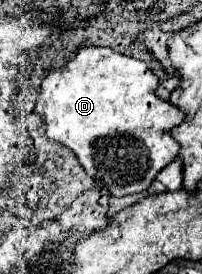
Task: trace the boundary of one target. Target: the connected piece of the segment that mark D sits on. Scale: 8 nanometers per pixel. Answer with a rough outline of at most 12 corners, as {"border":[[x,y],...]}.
{"border":[[80,49],[36,111],[110,195],[146,191],[185,113],[144,61]]}

